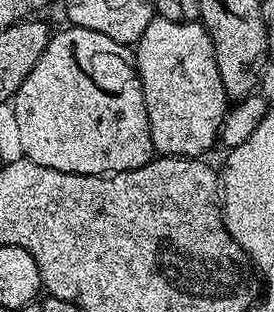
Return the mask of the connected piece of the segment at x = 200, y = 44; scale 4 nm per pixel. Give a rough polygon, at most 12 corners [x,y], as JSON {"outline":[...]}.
{"outline":[[205,26],[135,46],[154,150],[204,158],[227,112]]}

